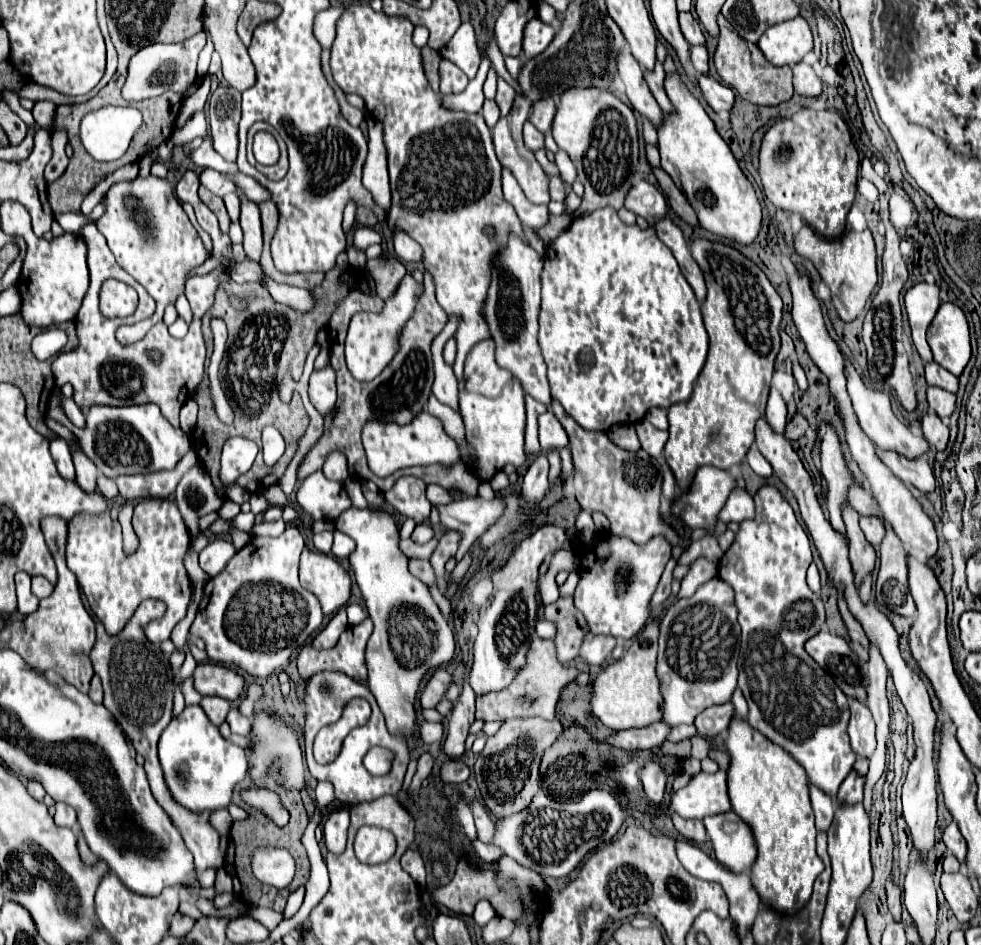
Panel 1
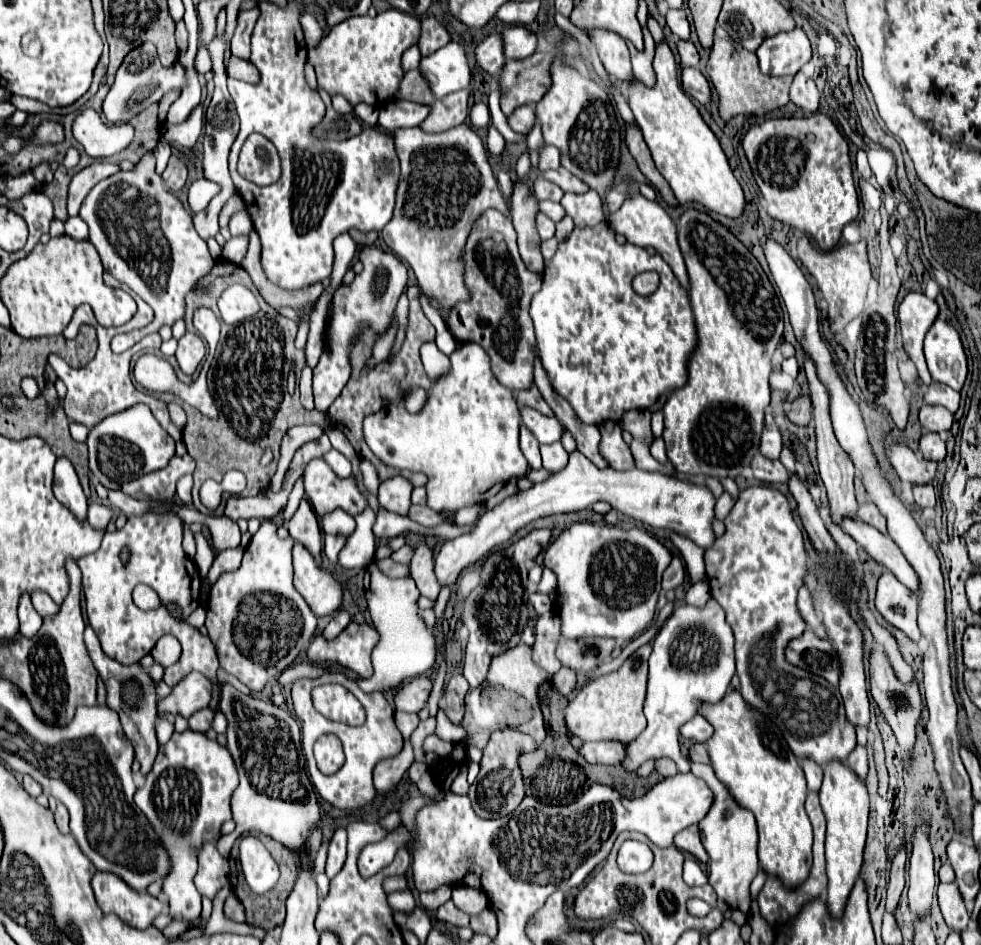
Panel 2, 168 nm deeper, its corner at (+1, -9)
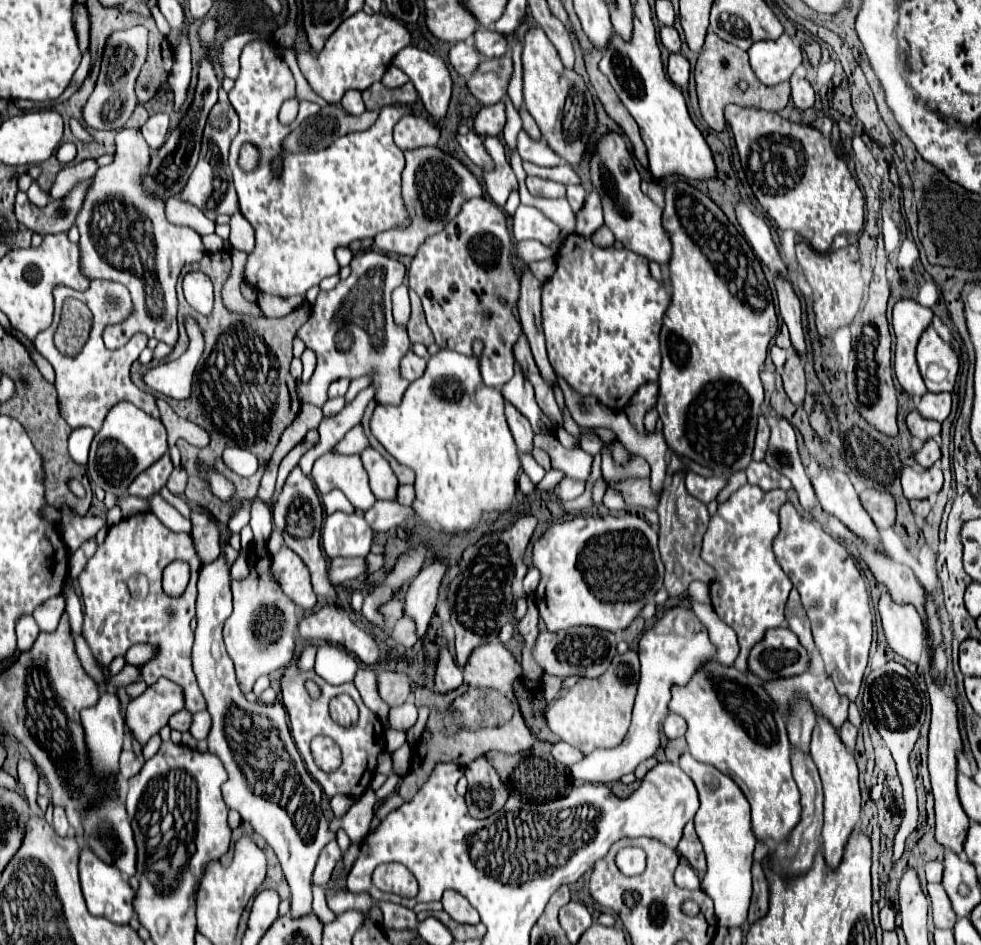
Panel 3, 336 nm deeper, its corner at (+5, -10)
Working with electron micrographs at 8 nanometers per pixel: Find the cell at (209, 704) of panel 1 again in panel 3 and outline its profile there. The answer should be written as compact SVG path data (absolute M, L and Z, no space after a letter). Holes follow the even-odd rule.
M181 710L181 712L173 714L173 718L169 718L167 726L169 726L171 730L187 732L187 730L189 730L189 726L191 726L191 712L187 712L187 710Z

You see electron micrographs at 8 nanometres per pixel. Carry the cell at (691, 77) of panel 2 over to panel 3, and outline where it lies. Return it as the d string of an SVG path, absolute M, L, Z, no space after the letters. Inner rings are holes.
M669 54L667 74L679 88L687 88L687 84L689 84L689 62L681 54Z

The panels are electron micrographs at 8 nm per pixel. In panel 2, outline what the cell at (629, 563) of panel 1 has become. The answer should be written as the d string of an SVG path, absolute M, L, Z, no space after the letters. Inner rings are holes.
M575 523L569 529L565 529L561 533L561 537L557 537L545 551L545 567L555 571L557 581L559 581L557 589L565 595L565 601L559 605L559 617L563 621L563 627L561 627L563 637L569 637L569 639L577 639L577 637L609 637L609 639L617 639L617 641L631 641L631 639L639 637L653 621L657 597L659 597L659 591L661 591L661 575L663 575L663 571L665 571L665 567L669 563L671 563L671 553L657 539L653 539L645 529L639 529L639 527L623 529L619 525L609 527L609 525L603 525L603 523L601 525L597 525L597 523Z

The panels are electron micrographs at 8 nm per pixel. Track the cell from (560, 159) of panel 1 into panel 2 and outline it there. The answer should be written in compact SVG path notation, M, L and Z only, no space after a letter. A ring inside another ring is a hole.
M547 145L547 147L541 151L539 171L545 171L545 169L559 169L559 167L561 167L561 163L559 163L559 153L557 153L557 147Z

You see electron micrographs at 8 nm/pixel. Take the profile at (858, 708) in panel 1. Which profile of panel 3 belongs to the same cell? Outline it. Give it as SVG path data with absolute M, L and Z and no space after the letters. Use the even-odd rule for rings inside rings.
M789 500L779 510L779 524L781 530L773 540L775 558L801 594L827 674L833 678L839 694L855 700L861 688L873 634L871 600L861 572L847 548L839 540L831 538L819 524L803 520Z

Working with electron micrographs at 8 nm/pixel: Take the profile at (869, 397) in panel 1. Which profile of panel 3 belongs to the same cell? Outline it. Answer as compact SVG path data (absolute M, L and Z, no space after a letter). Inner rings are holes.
M941 462L933 464L931 468L923 472L915 472L909 466L903 468L901 472L901 484L903 492L909 500L927 500L933 494L939 494L943 488L943 474L941 474Z

